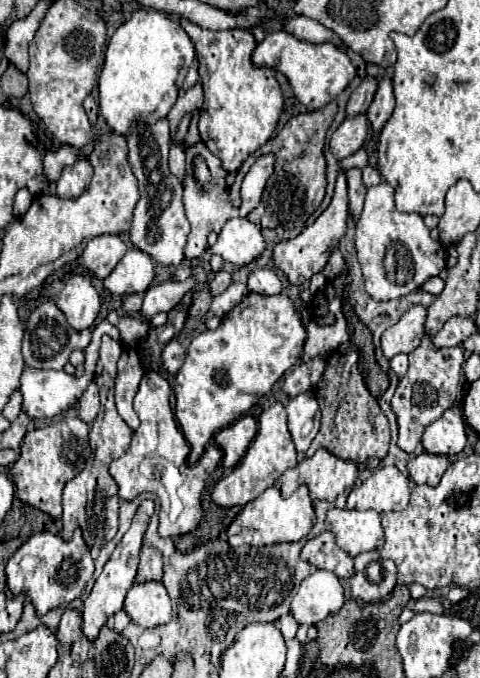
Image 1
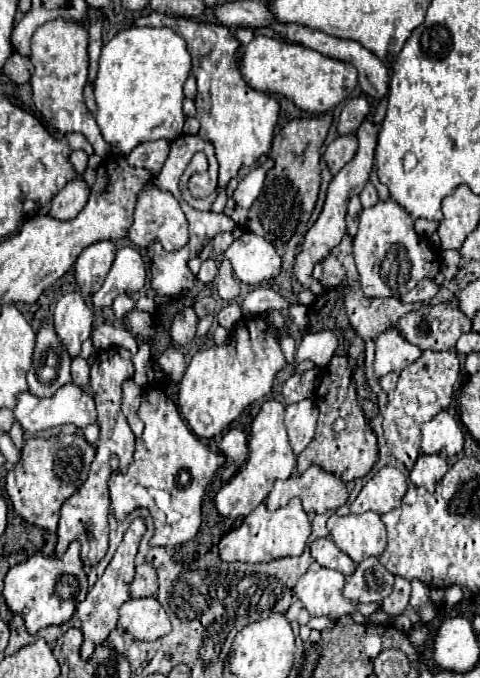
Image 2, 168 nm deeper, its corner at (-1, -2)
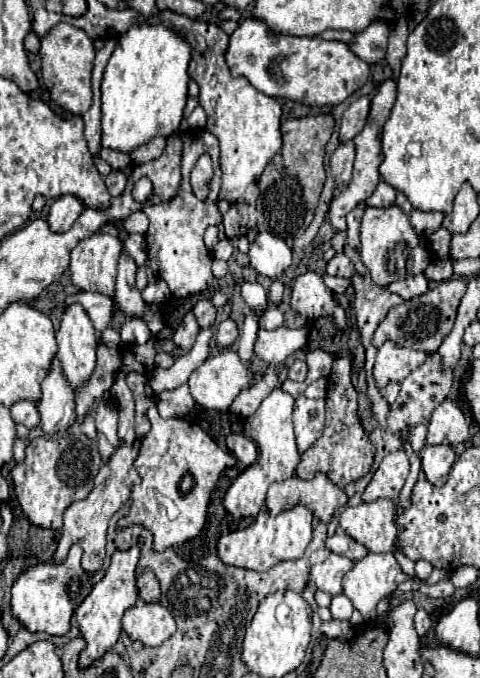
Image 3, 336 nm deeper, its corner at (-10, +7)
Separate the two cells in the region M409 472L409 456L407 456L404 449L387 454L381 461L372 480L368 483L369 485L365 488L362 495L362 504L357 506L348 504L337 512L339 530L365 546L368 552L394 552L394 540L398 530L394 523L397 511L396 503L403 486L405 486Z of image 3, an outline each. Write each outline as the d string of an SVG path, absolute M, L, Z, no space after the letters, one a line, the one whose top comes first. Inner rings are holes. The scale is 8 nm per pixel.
M405 450L390 452L383 458L378 470L365 488L362 502L369 503L379 498L388 498L393 503L397 503L409 472L410 461Z
M379 498L357 506L348 504L336 515L339 530L365 546L368 552L387 553L394 552L398 530L394 523L396 511L396 503L388 498Z

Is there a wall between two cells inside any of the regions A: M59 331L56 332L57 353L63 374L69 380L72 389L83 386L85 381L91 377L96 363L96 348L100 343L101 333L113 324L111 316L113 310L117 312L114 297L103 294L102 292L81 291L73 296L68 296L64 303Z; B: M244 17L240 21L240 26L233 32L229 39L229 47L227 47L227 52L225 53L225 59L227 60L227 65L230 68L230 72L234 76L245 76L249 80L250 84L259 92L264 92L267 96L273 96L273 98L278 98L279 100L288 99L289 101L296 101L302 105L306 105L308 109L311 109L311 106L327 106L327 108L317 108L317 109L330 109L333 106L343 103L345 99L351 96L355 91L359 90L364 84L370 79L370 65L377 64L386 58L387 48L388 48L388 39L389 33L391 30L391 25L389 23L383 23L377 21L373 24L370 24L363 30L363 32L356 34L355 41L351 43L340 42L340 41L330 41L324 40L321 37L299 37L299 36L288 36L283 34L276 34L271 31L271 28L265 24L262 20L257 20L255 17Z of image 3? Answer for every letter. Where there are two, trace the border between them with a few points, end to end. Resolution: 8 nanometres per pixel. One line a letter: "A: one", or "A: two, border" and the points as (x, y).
A: two, border (65, 306), (74, 301), (79, 303), (85, 309), (98, 339)
B: two, border (348, 43), (348, 47), (369, 65)

